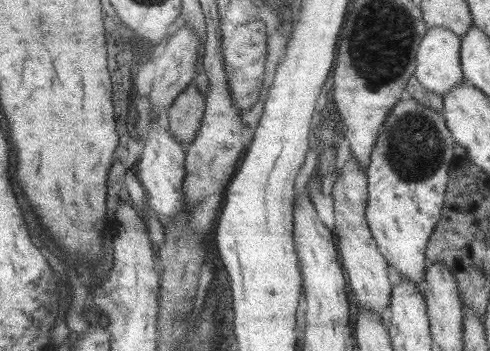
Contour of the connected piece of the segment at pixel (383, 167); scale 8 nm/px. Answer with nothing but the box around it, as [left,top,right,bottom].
[365,99,457,291]

